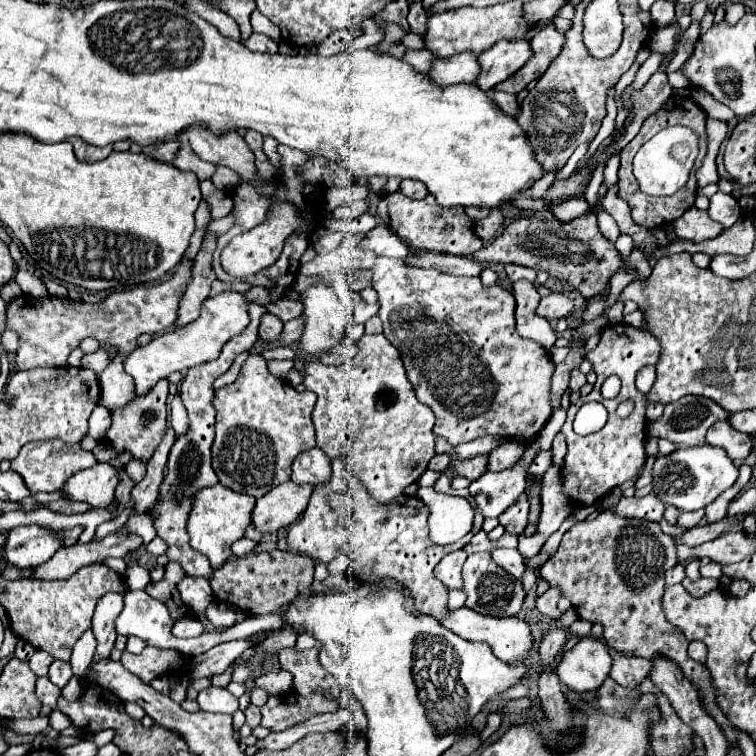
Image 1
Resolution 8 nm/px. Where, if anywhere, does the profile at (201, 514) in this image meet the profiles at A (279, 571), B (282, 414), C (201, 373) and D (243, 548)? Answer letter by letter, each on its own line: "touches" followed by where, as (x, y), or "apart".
A: touches (224, 564)
B: touches (236, 490)
C: touches (187, 529)
D: touches (232, 544)

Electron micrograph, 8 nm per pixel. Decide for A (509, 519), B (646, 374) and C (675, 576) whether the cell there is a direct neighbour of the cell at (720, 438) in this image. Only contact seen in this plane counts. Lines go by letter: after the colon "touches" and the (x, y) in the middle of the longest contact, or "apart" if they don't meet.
A: apart
B: apart
C: apart

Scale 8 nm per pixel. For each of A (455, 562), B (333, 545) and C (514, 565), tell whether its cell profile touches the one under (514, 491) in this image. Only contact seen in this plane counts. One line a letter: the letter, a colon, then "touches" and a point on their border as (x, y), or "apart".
A: apart
B: touches (475, 502)
C: apart

